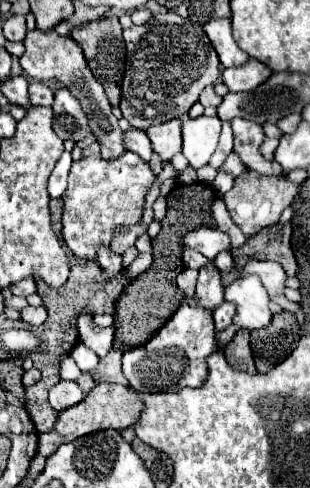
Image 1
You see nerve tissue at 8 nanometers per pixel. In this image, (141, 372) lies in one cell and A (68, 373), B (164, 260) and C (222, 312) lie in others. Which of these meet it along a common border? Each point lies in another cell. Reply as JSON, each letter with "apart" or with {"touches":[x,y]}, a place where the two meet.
{"A":"apart","B":{"touches":[159,329]},"C":{"touches":[213,321]}}

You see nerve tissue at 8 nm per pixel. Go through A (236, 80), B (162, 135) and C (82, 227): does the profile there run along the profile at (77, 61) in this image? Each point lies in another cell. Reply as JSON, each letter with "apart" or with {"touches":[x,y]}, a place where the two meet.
{"A":"apart","B":"apart","C":{"touches":[113,158]}}

